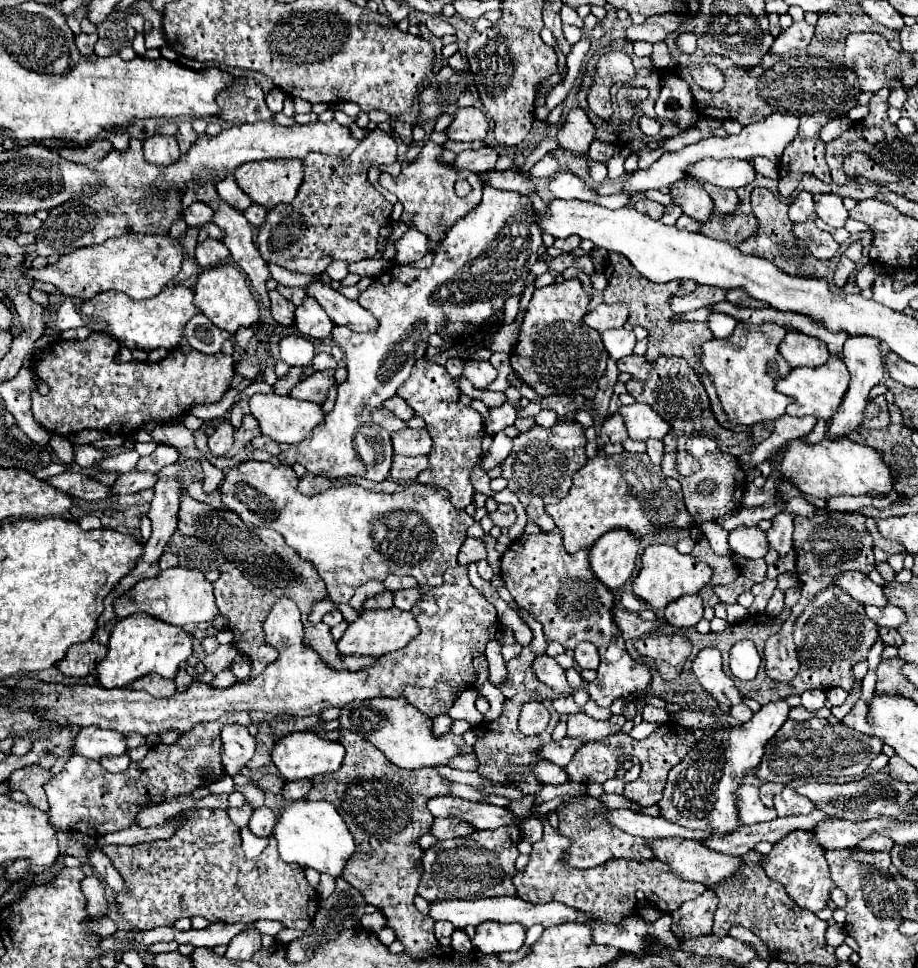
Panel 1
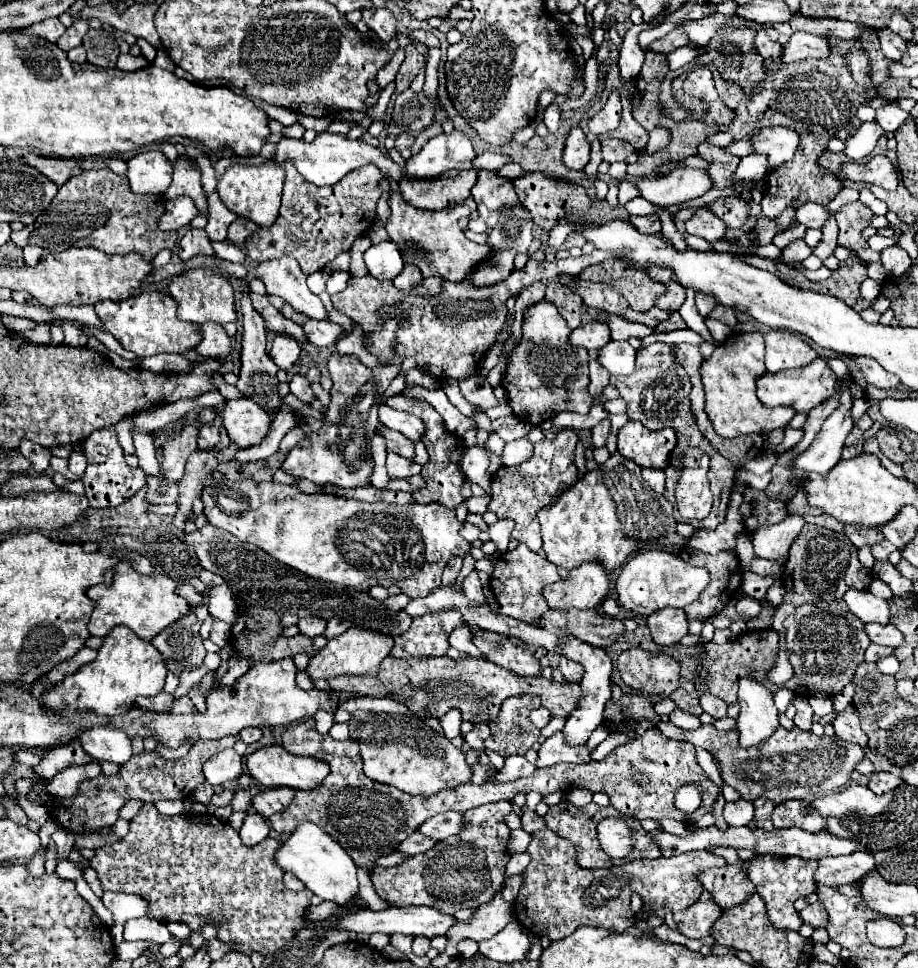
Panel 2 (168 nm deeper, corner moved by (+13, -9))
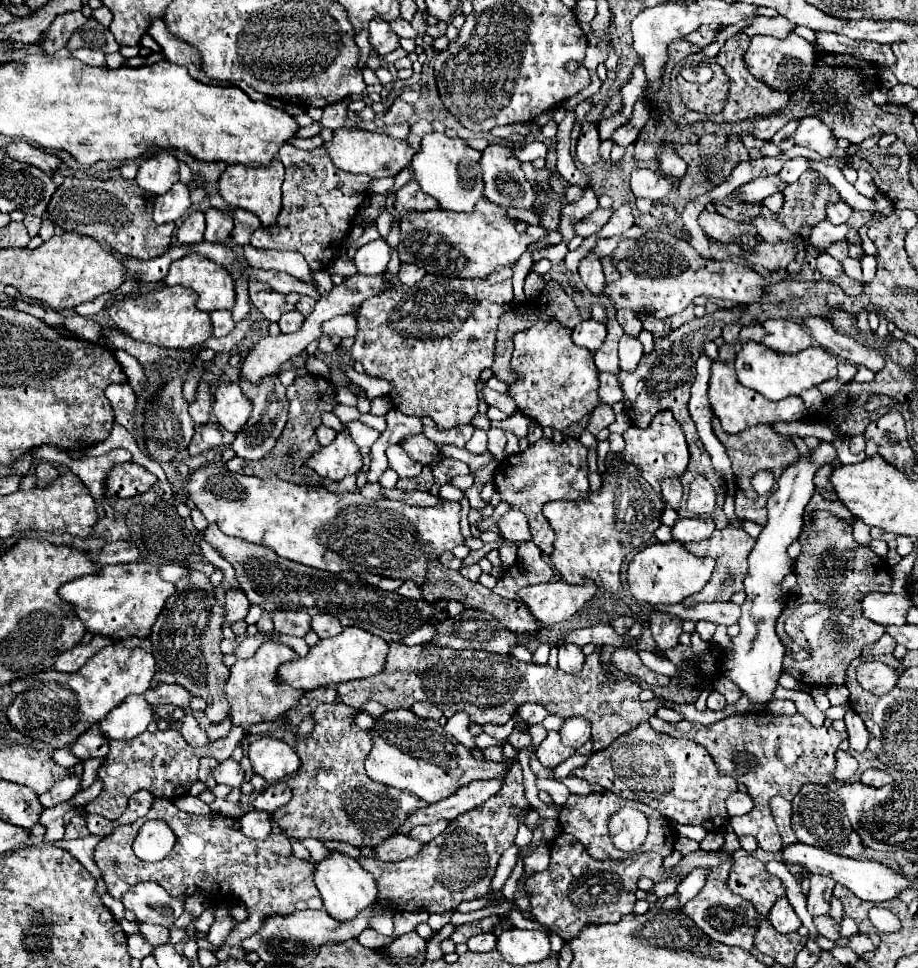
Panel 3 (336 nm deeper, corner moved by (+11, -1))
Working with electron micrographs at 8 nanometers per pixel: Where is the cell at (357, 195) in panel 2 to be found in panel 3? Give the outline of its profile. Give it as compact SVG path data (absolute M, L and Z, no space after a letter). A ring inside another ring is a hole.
M293 144L281 146L279 160L285 166L283 208L275 226L259 228L251 236L255 248L295 250L301 252L311 270L323 270L329 264L329 248L349 236L353 218L359 214L361 202L367 198L369 182L365 174L347 174L333 166L329 152L319 146L311 152L299 150Z

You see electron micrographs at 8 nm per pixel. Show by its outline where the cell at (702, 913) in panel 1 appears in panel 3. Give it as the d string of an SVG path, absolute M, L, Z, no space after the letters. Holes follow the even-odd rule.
M729 858L727 862L723 862L721 866L717 866L709 878L707 878L707 884L703 886L703 890L685 904L685 914L695 920L695 924L713 940L721 942L721 944L727 944L727 946L739 946L743 950L751 950L753 948L753 936L755 936L755 930L759 928L759 912L755 910L755 906L749 902L749 900L743 900L739 898L737 894L733 894L727 886L727 878L729 878L729 872L731 872L731 866L733 866L733 858Z

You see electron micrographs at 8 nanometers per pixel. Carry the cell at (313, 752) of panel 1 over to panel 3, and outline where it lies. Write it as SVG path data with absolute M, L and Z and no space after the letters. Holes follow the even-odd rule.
M263 736L249 746L249 760L255 774L263 776L267 782L279 782L285 776L291 776L299 768L299 756L283 740Z

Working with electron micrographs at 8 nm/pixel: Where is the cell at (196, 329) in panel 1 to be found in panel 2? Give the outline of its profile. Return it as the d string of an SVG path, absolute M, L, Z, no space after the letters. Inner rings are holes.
M213 322L201 326L201 342L195 346L195 352L199 356L227 360L231 356L233 344L231 338L225 334L223 326L213 326Z

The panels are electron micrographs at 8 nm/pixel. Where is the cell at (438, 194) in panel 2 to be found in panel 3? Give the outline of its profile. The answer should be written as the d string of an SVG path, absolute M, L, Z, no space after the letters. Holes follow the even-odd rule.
M409 182L407 186L403 186L401 190L395 192L395 220L401 220L407 212L425 212L425 210L435 210L437 202L435 198L423 194L423 190L419 190L417 182Z

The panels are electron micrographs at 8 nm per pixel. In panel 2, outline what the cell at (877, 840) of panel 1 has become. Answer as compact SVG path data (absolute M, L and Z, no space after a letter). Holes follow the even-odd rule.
M853 852L847 856L821 858L819 868L815 872L815 882L825 884L825 886L849 884L853 880L859 880L859 876L867 874L873 868L875 868L875 860L867 852Z

